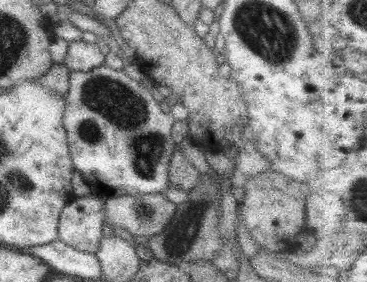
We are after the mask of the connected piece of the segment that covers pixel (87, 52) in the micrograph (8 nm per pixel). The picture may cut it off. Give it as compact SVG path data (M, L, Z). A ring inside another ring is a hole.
M83 39L68 42L68 51L63 60L63 64L71 72L79 70L89 72L105 63L105 55L96 43L85 42Z

